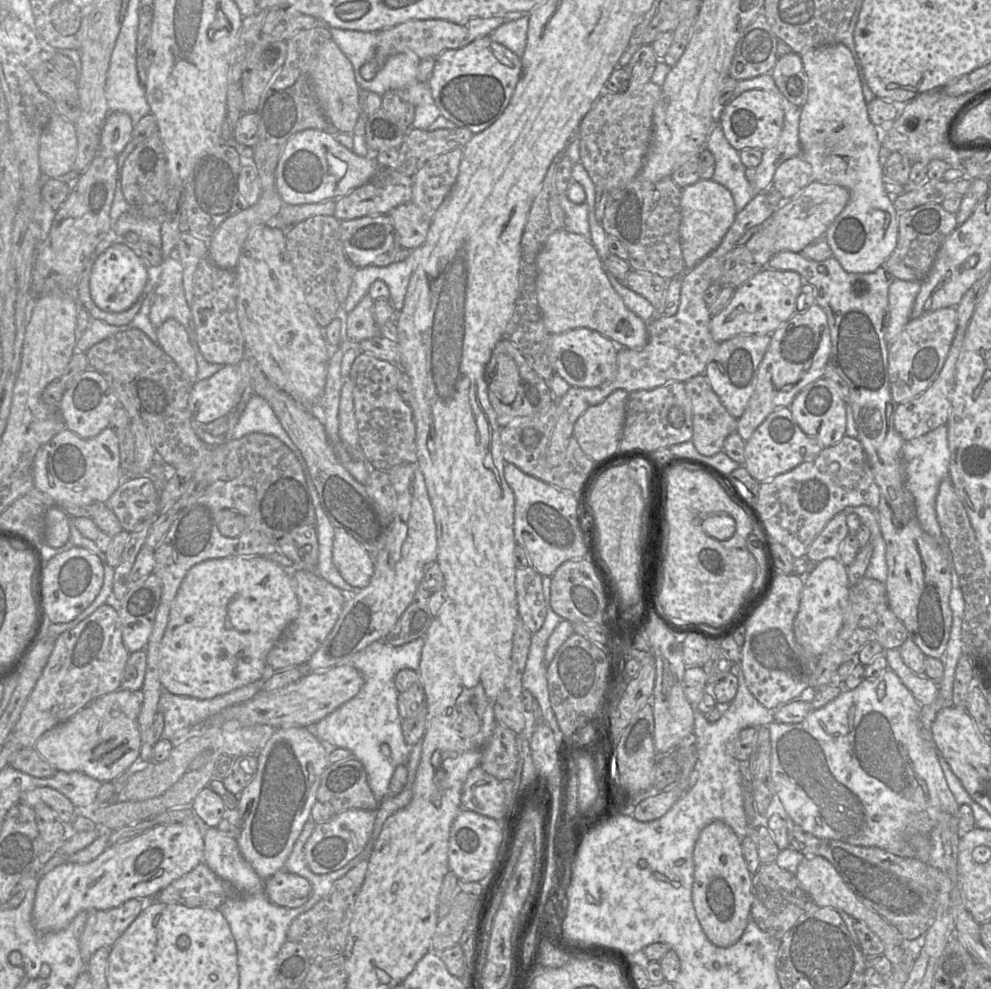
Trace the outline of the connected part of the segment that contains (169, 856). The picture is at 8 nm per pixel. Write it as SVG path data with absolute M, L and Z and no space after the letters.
M158 824L142 834L109 846L86 864L64 863L40 877L32 911L38 932L64 929L81 911L108 910L130 899L151 900L174 880L203 862L204 838L198 826Z

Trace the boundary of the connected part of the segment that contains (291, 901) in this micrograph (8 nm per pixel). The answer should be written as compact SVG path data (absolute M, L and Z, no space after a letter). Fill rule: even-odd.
M283 869L264 880L264 891L272 903L297 908L310 898L312 886L307 879Z

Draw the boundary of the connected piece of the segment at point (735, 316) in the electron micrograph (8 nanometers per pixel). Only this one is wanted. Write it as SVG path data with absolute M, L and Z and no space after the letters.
M763 267L737 287L726 307L711 317L709 328L713 339L720 343L741 334L772 334L797 312L796 301L803 284L803 278L795 271Z

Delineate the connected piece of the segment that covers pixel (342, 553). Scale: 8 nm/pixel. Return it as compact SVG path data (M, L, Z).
M339 528L334 529L332 560L349 585L361 589L369 584L374 559L353 536Z

